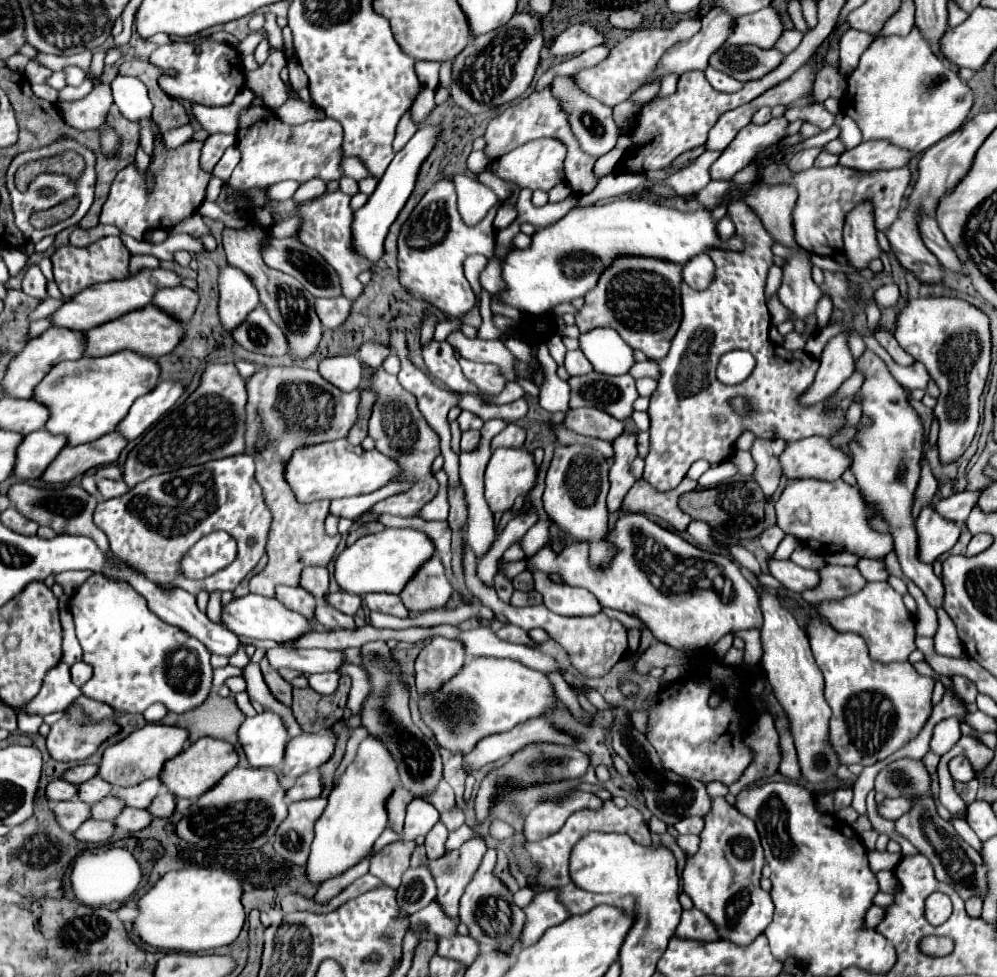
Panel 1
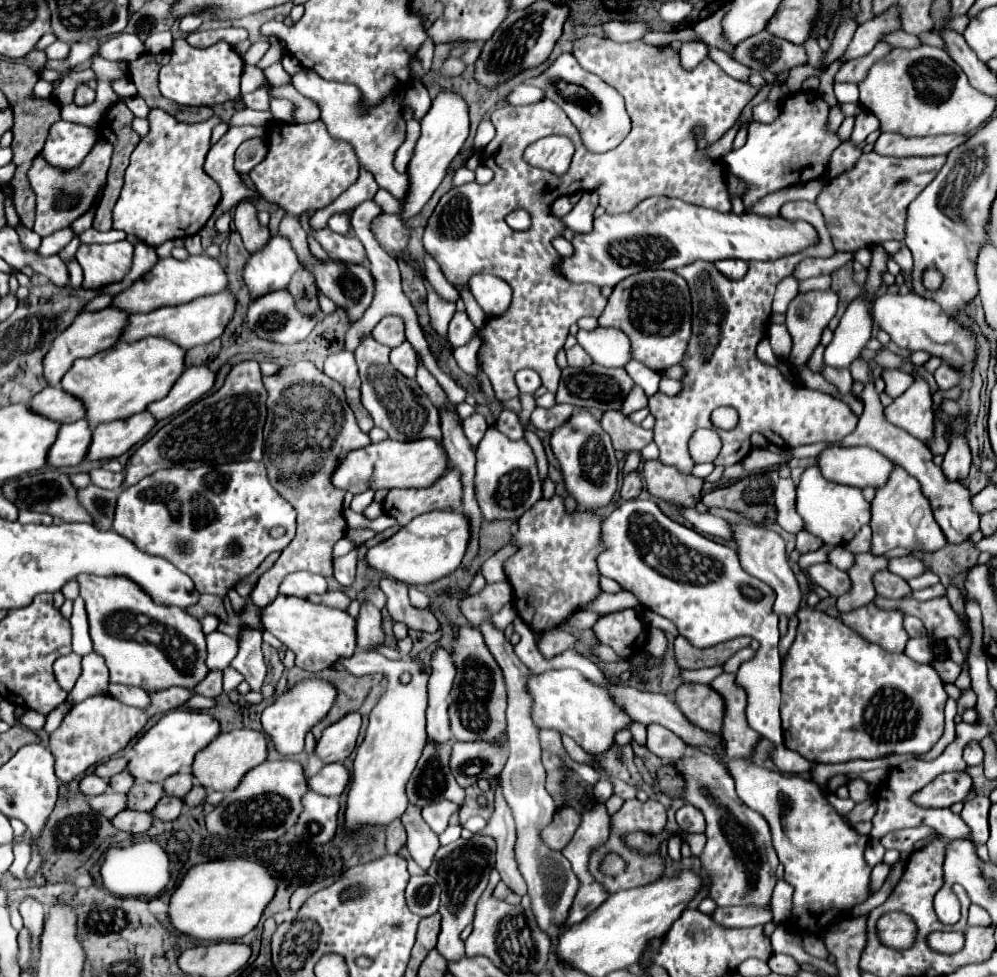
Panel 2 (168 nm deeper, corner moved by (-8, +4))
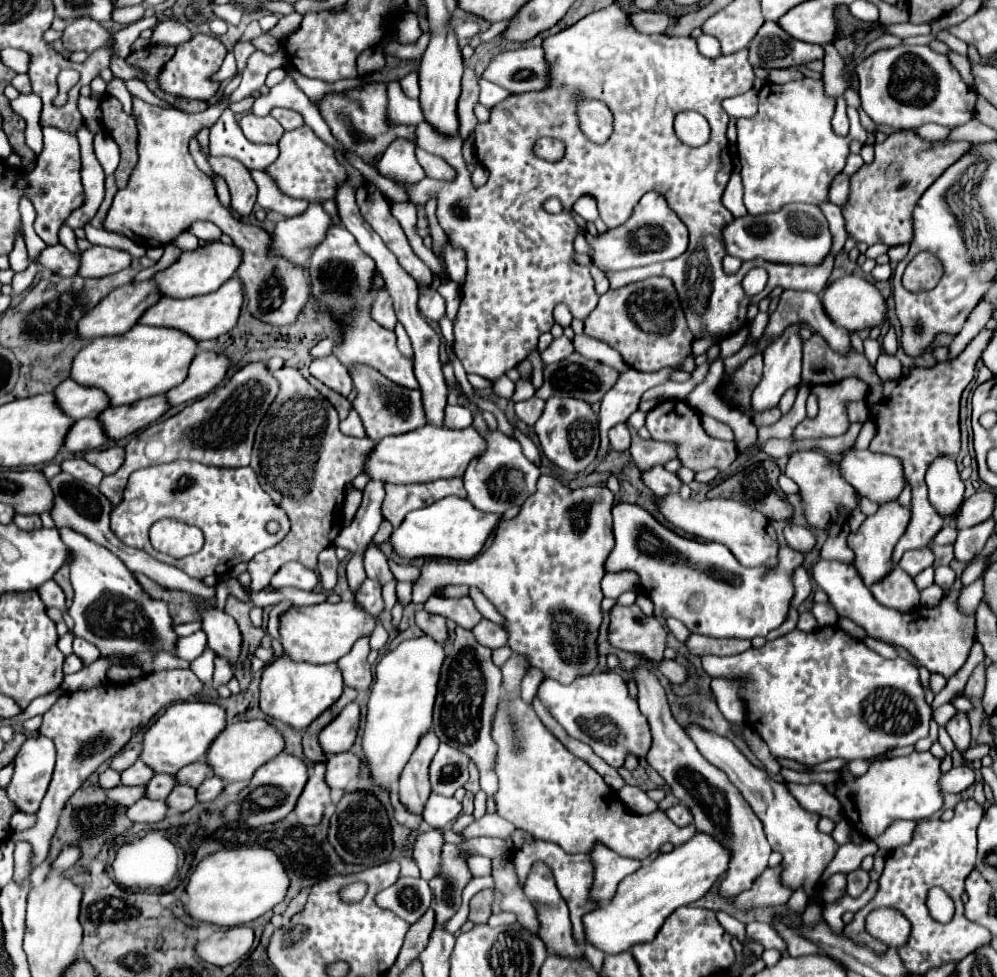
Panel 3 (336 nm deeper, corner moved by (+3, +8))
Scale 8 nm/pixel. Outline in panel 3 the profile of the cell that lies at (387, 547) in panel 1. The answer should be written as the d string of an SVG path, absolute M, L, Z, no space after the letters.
M445 497L435 501L429 507L411 511L403 523L391 533L389 537L389 545L393 549L395 555L403 557L403 559L417 559L417 557L447 557L447 559L473 559L485 545L487 535L495 529L495 525L499 523L501 515L493 517L491 513L481 513L477 511L473 505L469 505L467 499L459 499L459 497Z

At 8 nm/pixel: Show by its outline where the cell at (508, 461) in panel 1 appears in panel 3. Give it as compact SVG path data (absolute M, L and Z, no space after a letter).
M481 412L474 416L473 429L477 429L477 433L481 433L485 439L485 449L471 459L463 475L467 499L483 513L505 513L509 507L521 505L529 495L535 493L539 469L525 459L521 443L515 437L489 429Z

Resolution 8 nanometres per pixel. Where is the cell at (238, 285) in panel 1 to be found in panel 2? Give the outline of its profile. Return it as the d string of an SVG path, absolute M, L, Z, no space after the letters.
M276 235L264 245L264 249L256 251L250 257L244 269L244 281L252 293L252 299L256 299L262 293L284 289L292 279L292 273L300 269L302 265L290 241L286 237Z

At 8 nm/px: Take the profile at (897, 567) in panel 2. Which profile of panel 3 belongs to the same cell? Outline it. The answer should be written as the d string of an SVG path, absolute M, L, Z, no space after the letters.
M923 547L923 549L917 549L917 551L903 553L903 557L899 561L899 567L903 571L907 571L911 577L915 577L923 569L927 569L931 563L933 563L933 551L929 547Z

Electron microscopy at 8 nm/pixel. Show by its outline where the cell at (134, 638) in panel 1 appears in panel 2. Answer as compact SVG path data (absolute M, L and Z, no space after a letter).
M78 575L80 597L86 601L94 651L106 659L110 683L136 685L150 691L180 685L192 689L208 675L206 637L200 621L184 609L156 605L152 597L128 577Z

